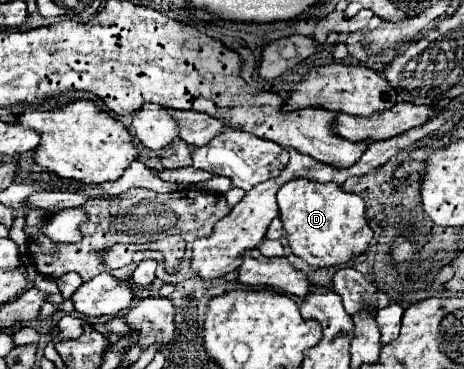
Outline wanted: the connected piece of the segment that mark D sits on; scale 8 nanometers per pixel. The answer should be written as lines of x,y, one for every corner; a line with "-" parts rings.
293,178
277,192
277,202
293,254
311,266
345,264
353,256
365,252
373,238
363,198
359,194
345,192
333,182
321,184
307,178

